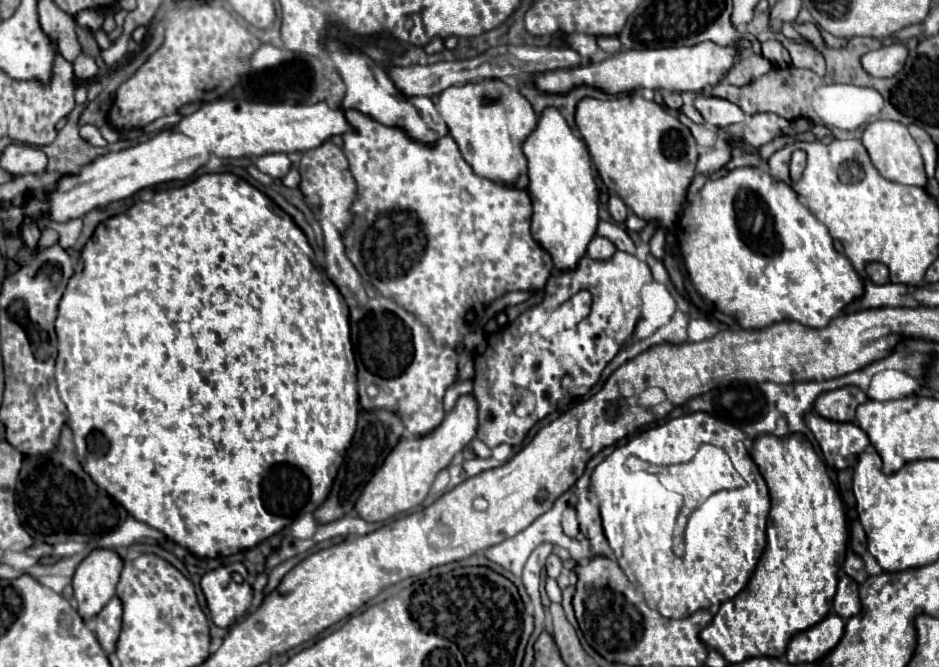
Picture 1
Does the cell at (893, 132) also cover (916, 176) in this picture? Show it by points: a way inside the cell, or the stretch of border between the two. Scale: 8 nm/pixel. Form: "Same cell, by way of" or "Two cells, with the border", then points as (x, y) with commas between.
Same cell, by way of (905, 168)

